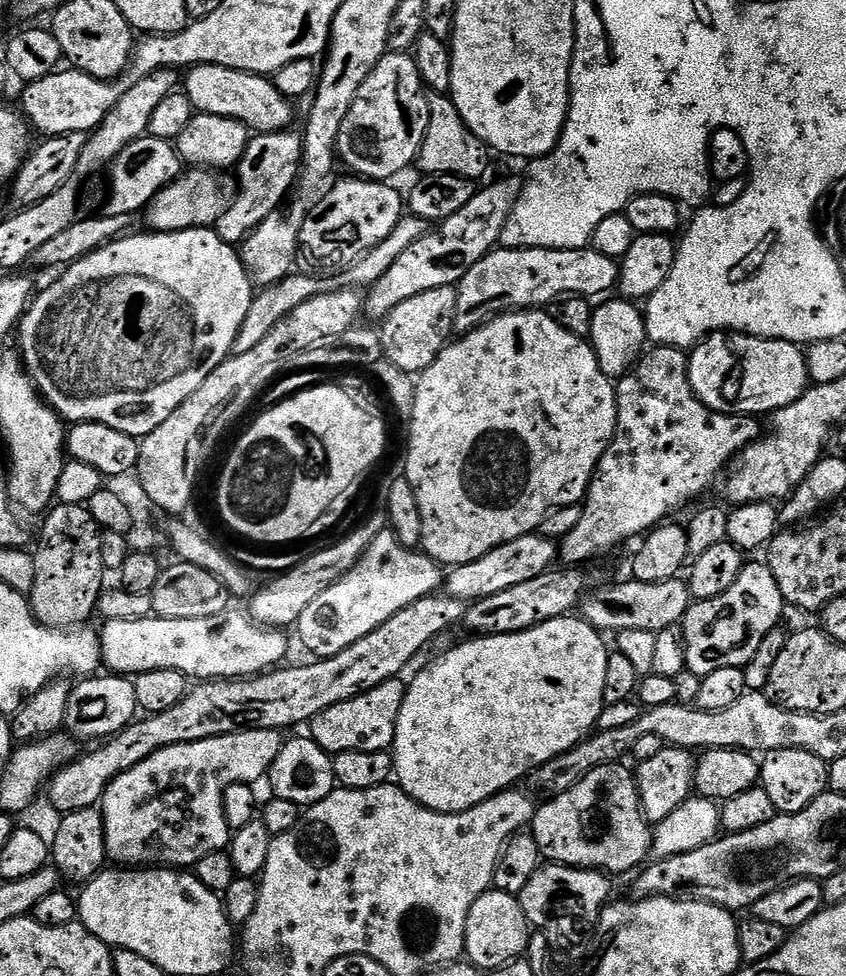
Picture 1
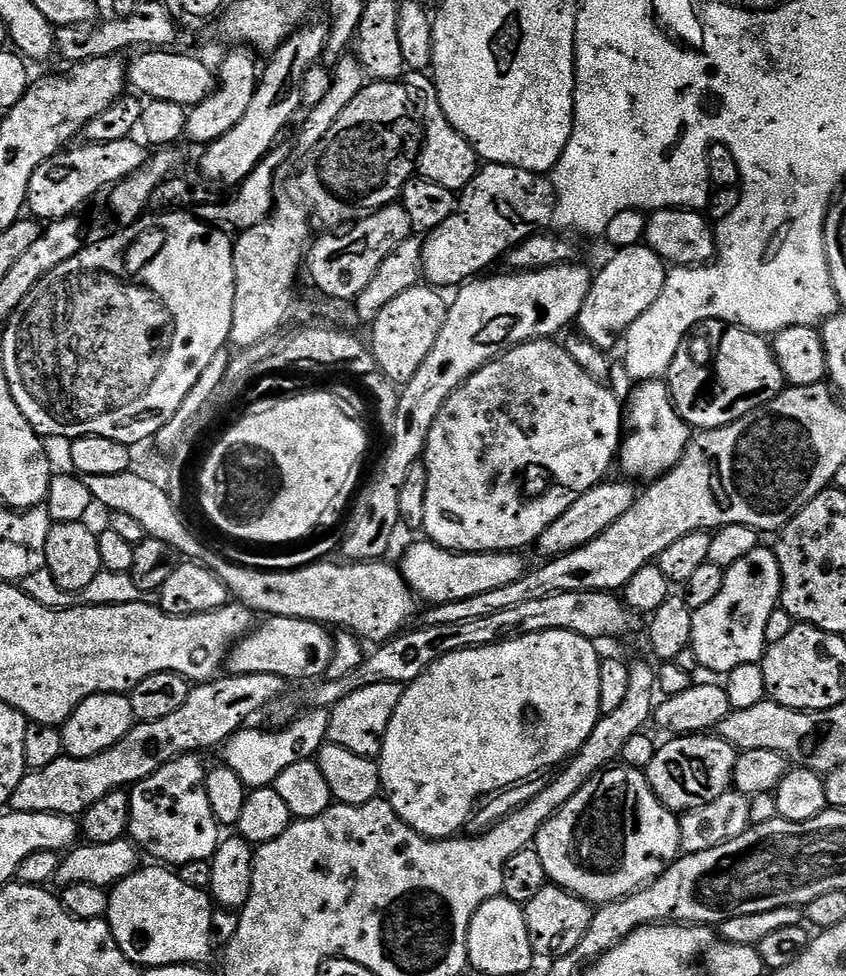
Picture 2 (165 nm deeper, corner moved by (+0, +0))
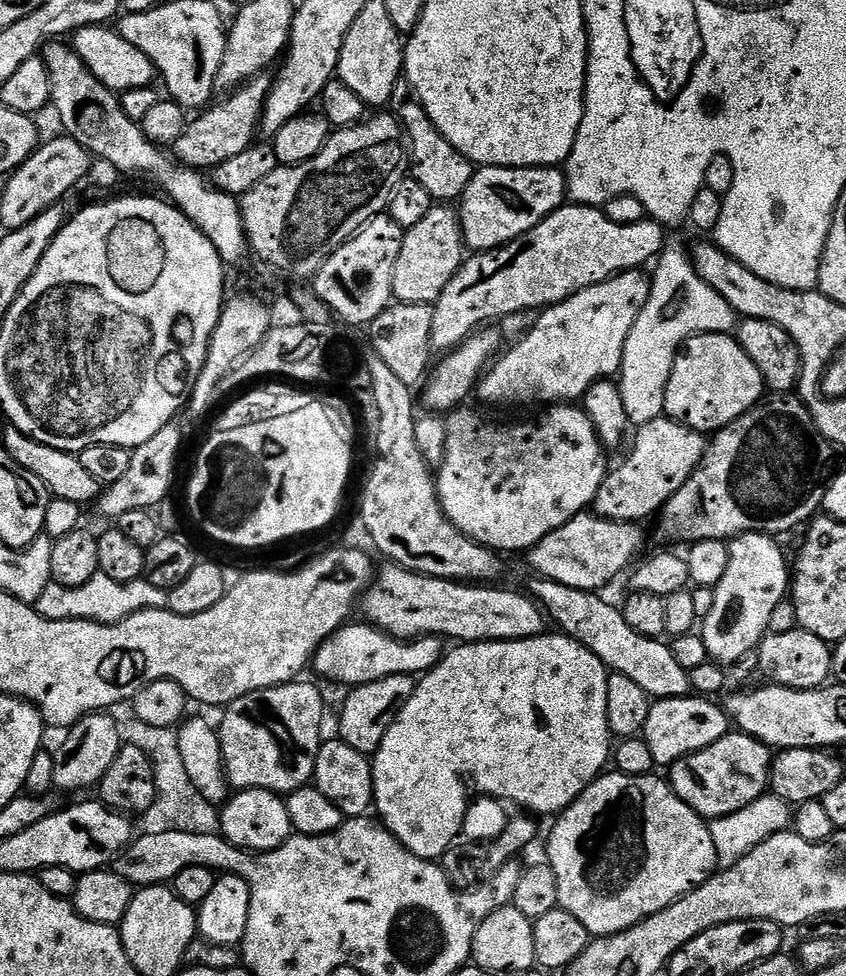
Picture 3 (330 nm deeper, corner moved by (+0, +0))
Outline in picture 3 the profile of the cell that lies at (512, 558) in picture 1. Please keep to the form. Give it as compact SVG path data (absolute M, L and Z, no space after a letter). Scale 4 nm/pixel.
M665 415L639 425L635 432L632 453L605 475L596 495L594 512L604 520L644 522L647 516L655 517L665 502L692 477L708 448L705 433L695 432Z

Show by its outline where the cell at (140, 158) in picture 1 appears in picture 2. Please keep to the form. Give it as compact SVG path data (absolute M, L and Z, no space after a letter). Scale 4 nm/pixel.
M136 138L105 144L84 142L81 145L81 148L72 146L57 152L50 159L43 160L38 170L34 170L26 208L37 221L51 222L77 215L87 200L99 194L100 188L107 189L133 175L150 157L149 149Z

